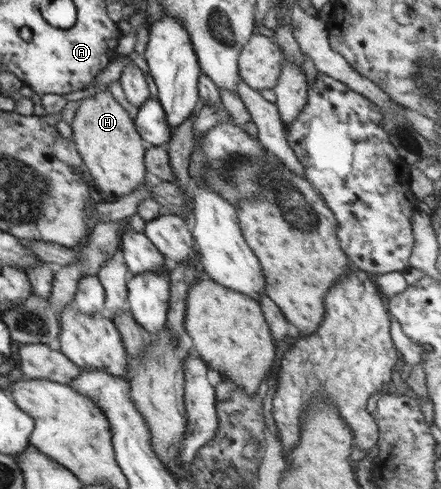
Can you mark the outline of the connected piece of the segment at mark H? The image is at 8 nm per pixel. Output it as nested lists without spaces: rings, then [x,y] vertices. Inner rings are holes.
[[[99,90],[81,100],[70,126],[73,130],[72,140],[84,159],[84,165],[93,176],[94,185],[103,193],[121,197],[133,193],[145,183],[146,143],[129,113],[109,90]]]

